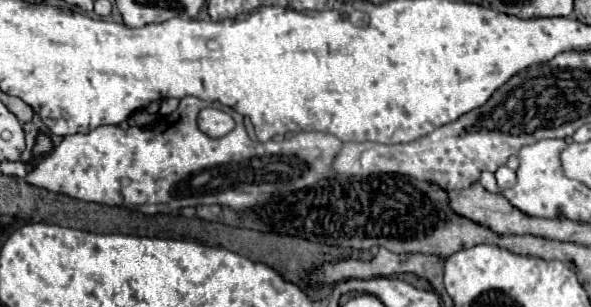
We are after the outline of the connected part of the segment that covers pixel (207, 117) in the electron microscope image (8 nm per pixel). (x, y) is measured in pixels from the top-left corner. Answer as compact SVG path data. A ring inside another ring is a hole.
M205 107L205 109L201 109L201 113L197 117L197 125L205 135L219 139L219 137L225 137L233 129L233 119L219 109Z

